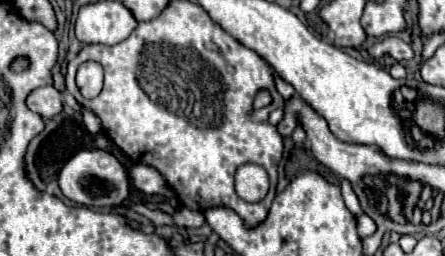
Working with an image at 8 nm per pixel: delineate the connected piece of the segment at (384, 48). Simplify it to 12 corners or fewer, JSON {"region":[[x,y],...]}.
{"region":[[386,36],[372,46],[370,56],[382,54],[394,60],[410,60],[414,56],[410,44],[398,36]]}

